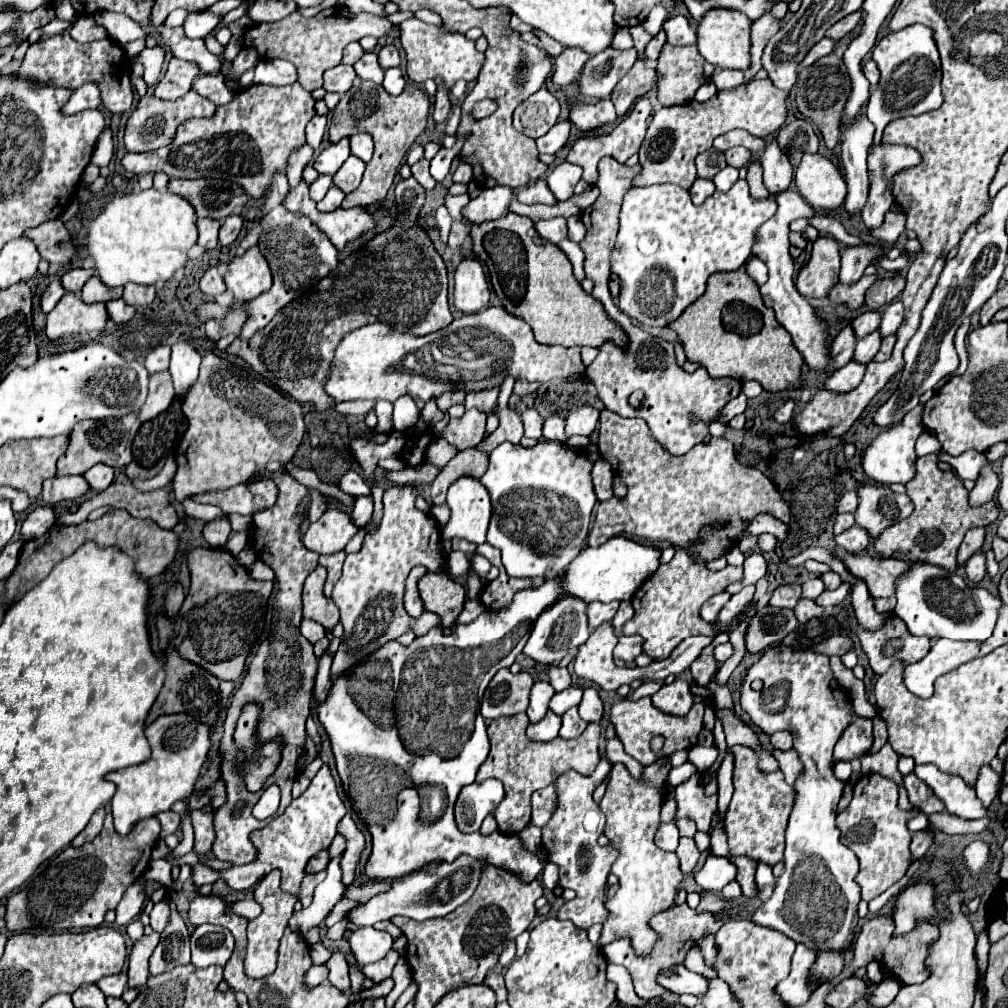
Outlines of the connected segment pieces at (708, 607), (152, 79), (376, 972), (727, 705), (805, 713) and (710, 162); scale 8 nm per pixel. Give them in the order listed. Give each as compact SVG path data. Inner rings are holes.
M728 592L712 596L712 598L702 606L700 616L702 616L706 622L714 622L714 620L718 620L718 612L720 612L720 610L722 610L722 606L728 602L728 598L730 598L730 594L728 594Z
M154 46L154 48L144 48L138 56L134 56L136 62L140 62L144 66L144 82L148 88L154 88L160 72L162 72L162 64L164 64L164 48L162 46Z
M390 950L390 952L388 952L388 956L386 956L386 958L382 958L380 962L364 966L364 972L368 974L366 978L372 978L376 984L378 984L378 982L382 982L384 978L388 978L388 976L392 974L392 968L394 968L394 964L398 962L398 958L400 958L398 950Z
M716 674L712 677L708 689L713 693L716 706L722 710L732 710L734 702L732 702L732 693L727 686L719 686L716 682Z
M772 646L764 652L764 656L748 670L746 680L742 684L740 706L744 712L750 714L752 722L762 732L780 732L788 730L794 734L794 750L800 754L804 762L804 776L796 780L796 804L790 814L790 822L786 828L786 850L784 850L784 872L778 878L778 884L770 896L752 916L754 924L774 928L794 942L802 942L806 948L816 952L846 952L852 946L858 914L856 906L860 902L860 886L856 884L858 874L858 858L840 842L840 830L834 824L836 808L844 786L848 782L836 780L832 774L832 748L840 738L842 730L852 722L852 702L848 692L836 682L828 656L814 654L814 652L794 652L790 648Z
M710 148L696 158L696 168L698 168L698 178L714 178L720 170L724 170L726 158L724 152L718 152L716 148Z

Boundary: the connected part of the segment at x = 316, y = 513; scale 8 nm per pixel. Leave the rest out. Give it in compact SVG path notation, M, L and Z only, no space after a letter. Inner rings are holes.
M317 490L310 491L310 495L312 497L312 502L307 510L307 518L310 520L310 522L317 521L323 513L327 510L327 504L324 502L324 498L322 498L322 495Z

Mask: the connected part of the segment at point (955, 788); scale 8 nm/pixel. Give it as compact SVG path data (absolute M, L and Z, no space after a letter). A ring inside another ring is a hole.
M916 765L914 774L924 780L934 794L946 804L946 812L960 818L982 818L986 816L986 808L978 800L972 786L968 786L960 776L944 774L936 770L936 765Z

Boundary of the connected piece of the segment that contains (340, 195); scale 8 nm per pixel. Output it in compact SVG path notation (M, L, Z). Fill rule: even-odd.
M330 186L330 190L324 196L324 200L318 202L318 210L320 212L334 212L334 210L340 208L340 204L342 204L344 198L346 198L346 194L338 186Z

